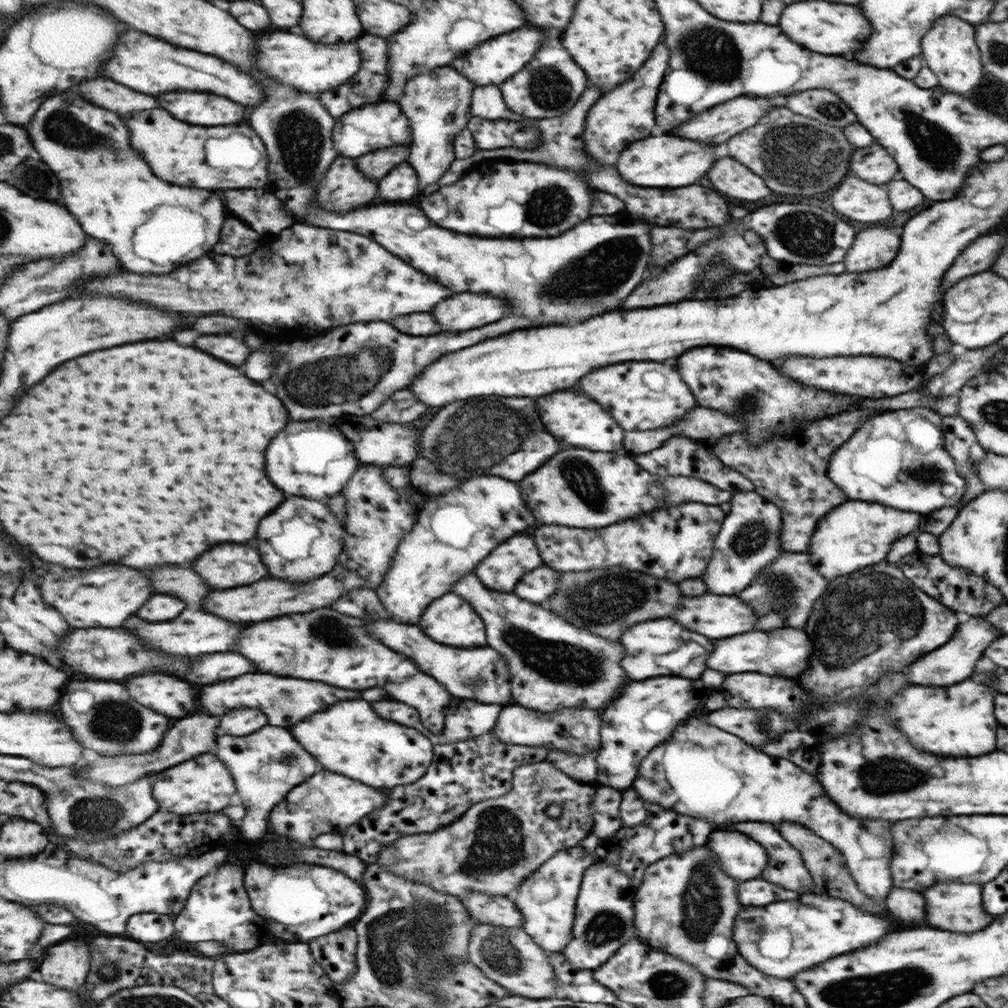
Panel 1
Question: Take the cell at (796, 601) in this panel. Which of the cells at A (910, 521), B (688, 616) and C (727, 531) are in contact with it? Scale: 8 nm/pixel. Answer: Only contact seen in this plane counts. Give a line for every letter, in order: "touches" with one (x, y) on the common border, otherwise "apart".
A: touches (814, 568)
B: touches (750, 608)
C: touches (757, 575)

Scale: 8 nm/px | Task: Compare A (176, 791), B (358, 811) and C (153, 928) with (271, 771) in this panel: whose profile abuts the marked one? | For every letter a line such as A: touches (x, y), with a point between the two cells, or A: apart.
A: touches (232, 775)
B: touches (290, 791)
C: apart

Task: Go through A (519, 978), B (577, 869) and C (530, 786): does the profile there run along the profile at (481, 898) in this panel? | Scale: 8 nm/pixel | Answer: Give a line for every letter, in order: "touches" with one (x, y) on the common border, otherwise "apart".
A: touches (499, 925)
B: touches (518, 910)
C: touches (487, 892)

